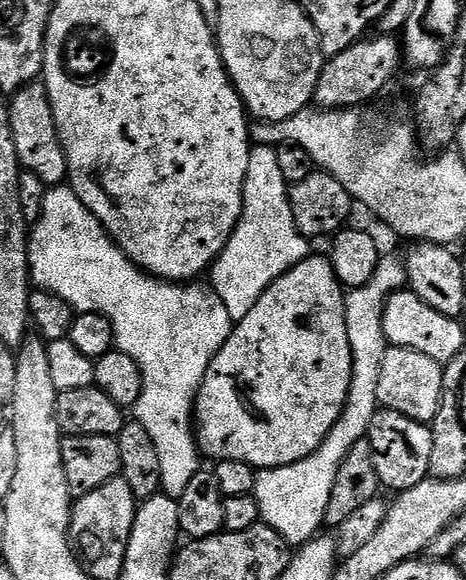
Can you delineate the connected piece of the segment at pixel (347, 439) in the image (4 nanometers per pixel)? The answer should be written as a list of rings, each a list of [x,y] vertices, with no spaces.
[[[386,254],[376,266],[376,274],[372,274],[372,282],[346,292],[346,325],[350,331],[352,350],[352,382],[346,408],[325,442],[308,458],[288,466],[263,468],[254,477],[252,494],[260,506],[261,523],[280,533],[291,546],[309,544],[323,531],[328,498],[332,498],[332,486],[336,486],[336,474],[340,474],[340,466],[344,458],[348,458],[348,450],[352,450],[356,442],[366,439],[372,418],[380,410],[380,365],[384,363],[388,347],[385,334],[386,303],[394,292],[403,291],[407,284],[405,263]]]

